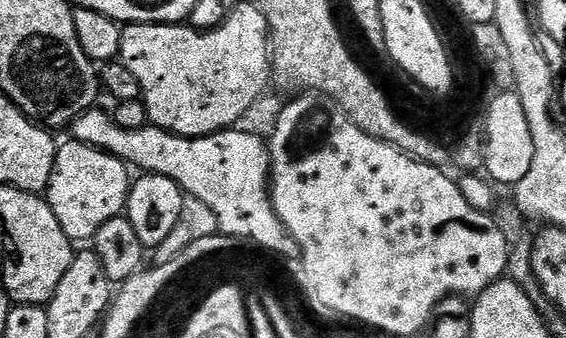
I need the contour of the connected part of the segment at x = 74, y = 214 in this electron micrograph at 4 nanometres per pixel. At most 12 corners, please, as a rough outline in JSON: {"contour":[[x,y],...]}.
{"contour":[[82,141],[55,155],[47,200],[69,240],[125,213],[125,162]]}

